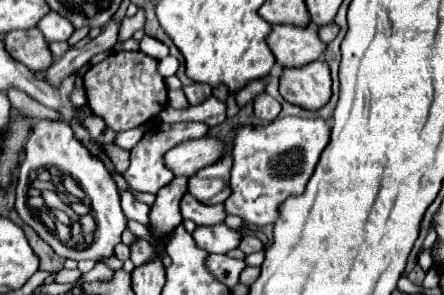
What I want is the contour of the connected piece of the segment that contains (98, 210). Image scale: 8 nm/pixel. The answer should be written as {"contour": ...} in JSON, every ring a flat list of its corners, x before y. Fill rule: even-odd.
{"contour":[[38,120,26,140,26,146,24,146,24,160,20,164,20,174,18,174,18,184,16,184,16,210,20,214,20,218,36,230,36,234,48,242,54,252,58,256,64,256,64,258,74,258,74,260,100,260,104,256,112,256,114,252,114,246,120,242,120,234,126,230,126,216,122,214,122,208,120,208,120,194,118,194,118,188,116,188,116,182,114,178,110,176,110,172,106,170,104,162,100,158,96,158,76,136,74,136,74,130,70,128,68,122,60,122,60,120],[38,166,54,166,58,170,62,170,64,174,72,176,78,186,86,192,86,198,90,202,90,210,92,210,92,216,96,220,96,230,94,230,94,242,84,248,84,250,78,250,78,248,68,248,66,244,62,244,58,240,58,236,50,234,50,230,30,214,28,210,28,186,30,186,30,174,38,170]]}

